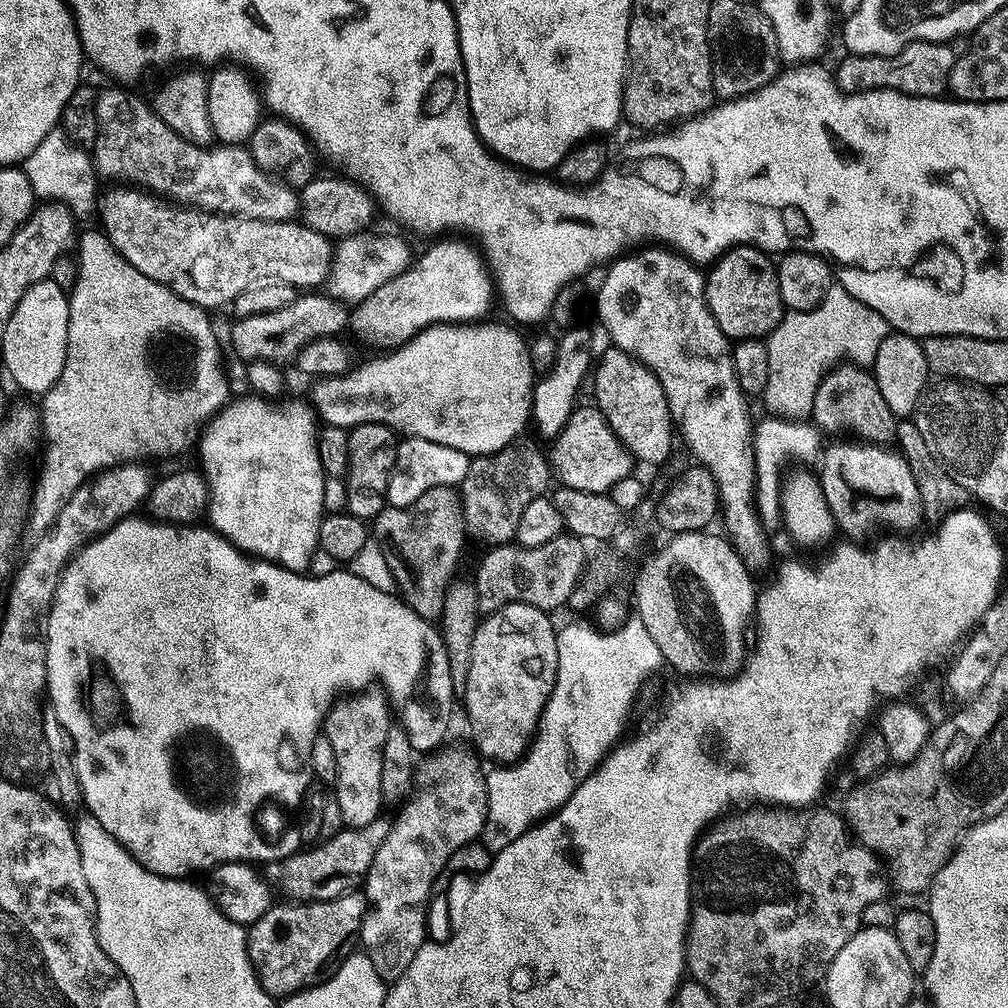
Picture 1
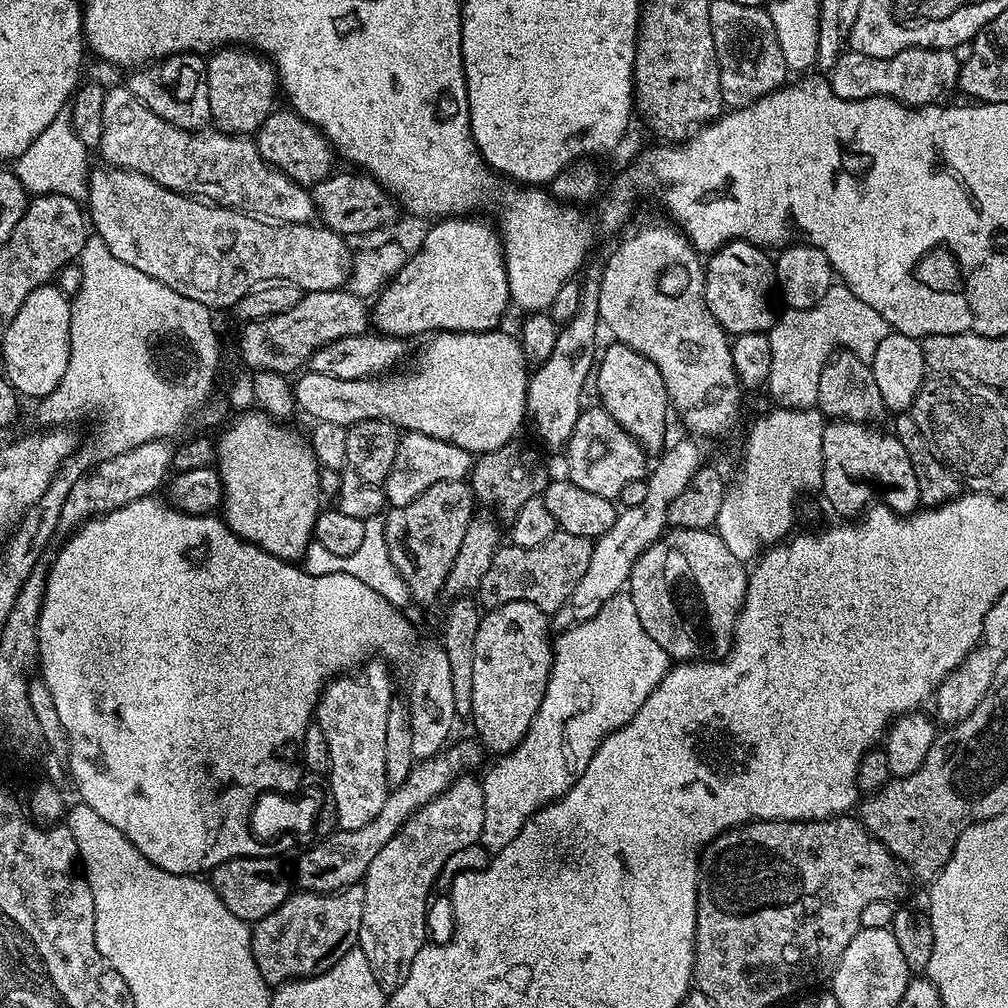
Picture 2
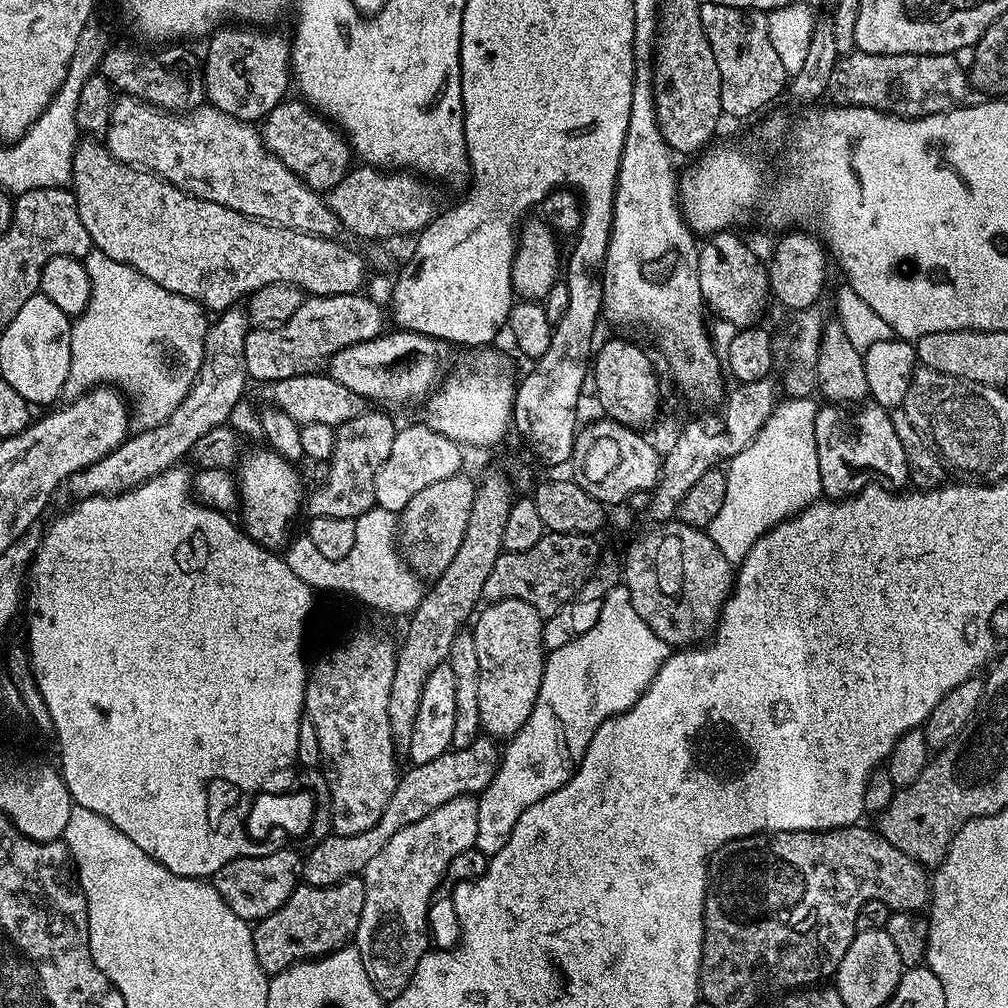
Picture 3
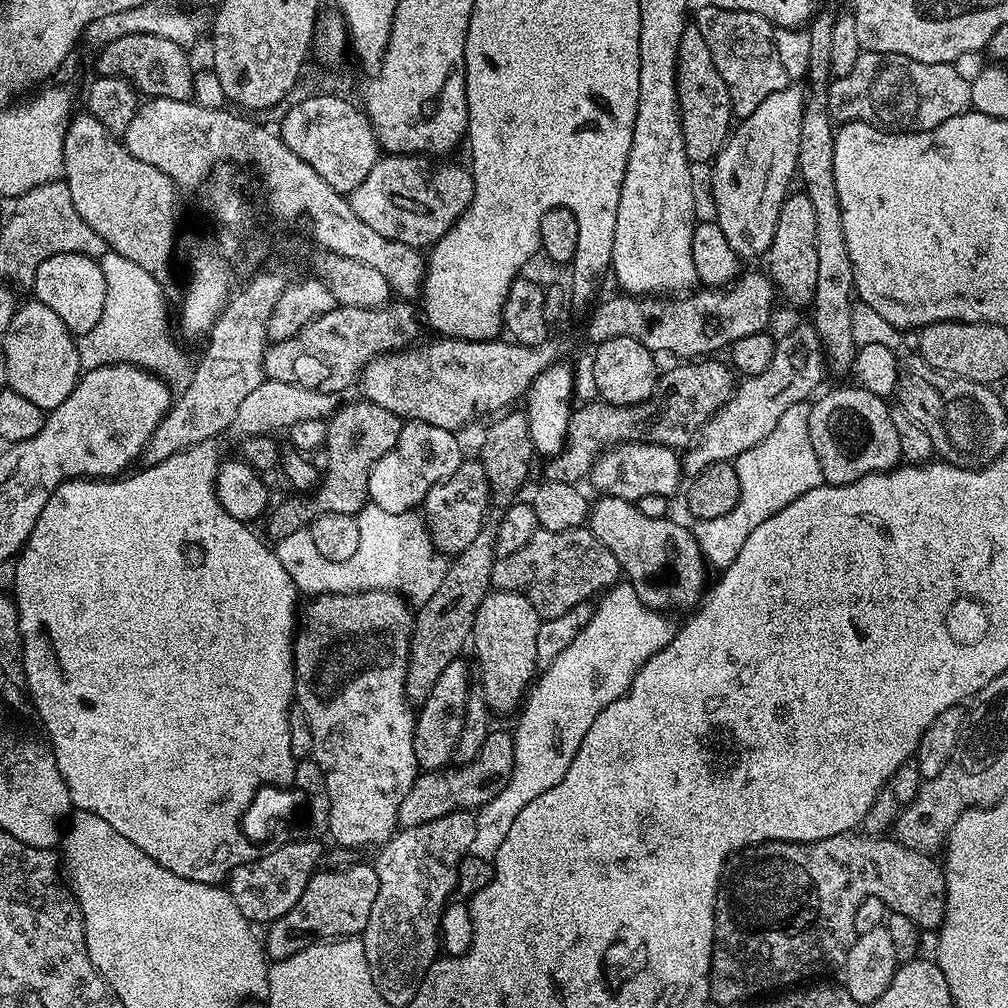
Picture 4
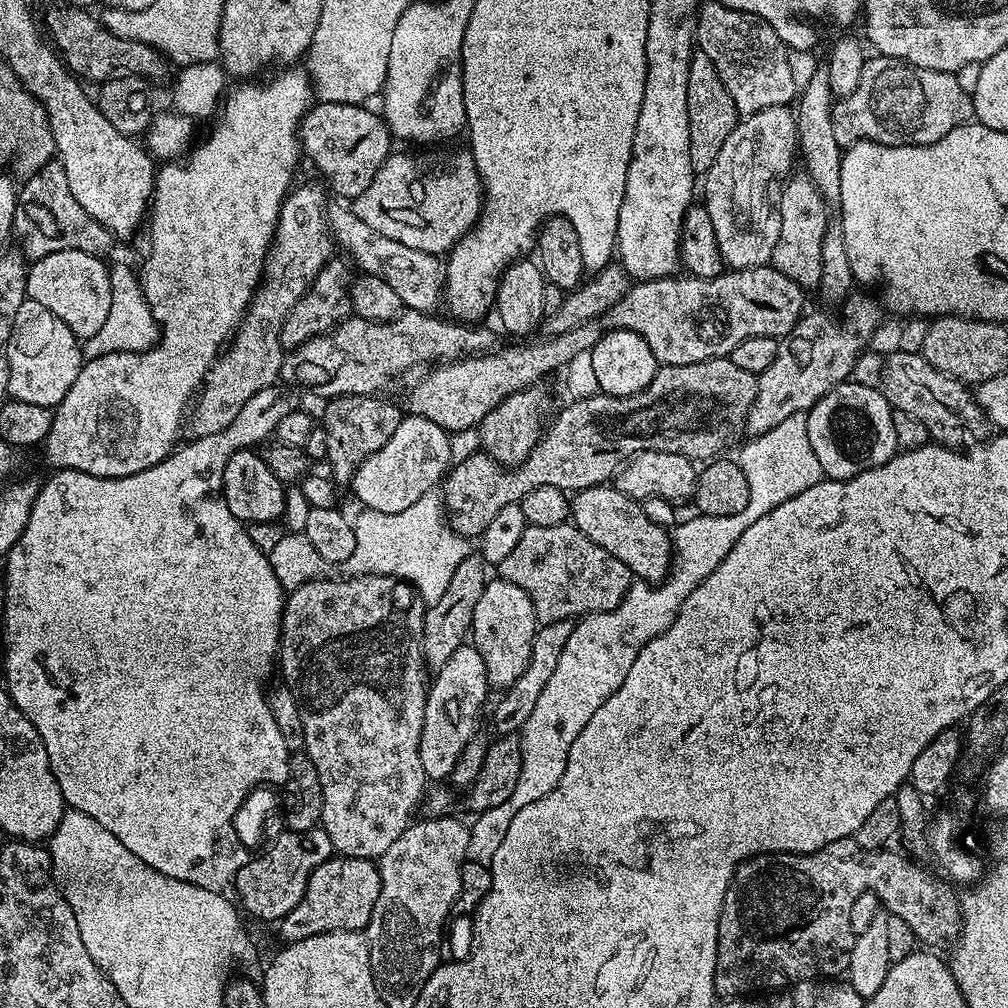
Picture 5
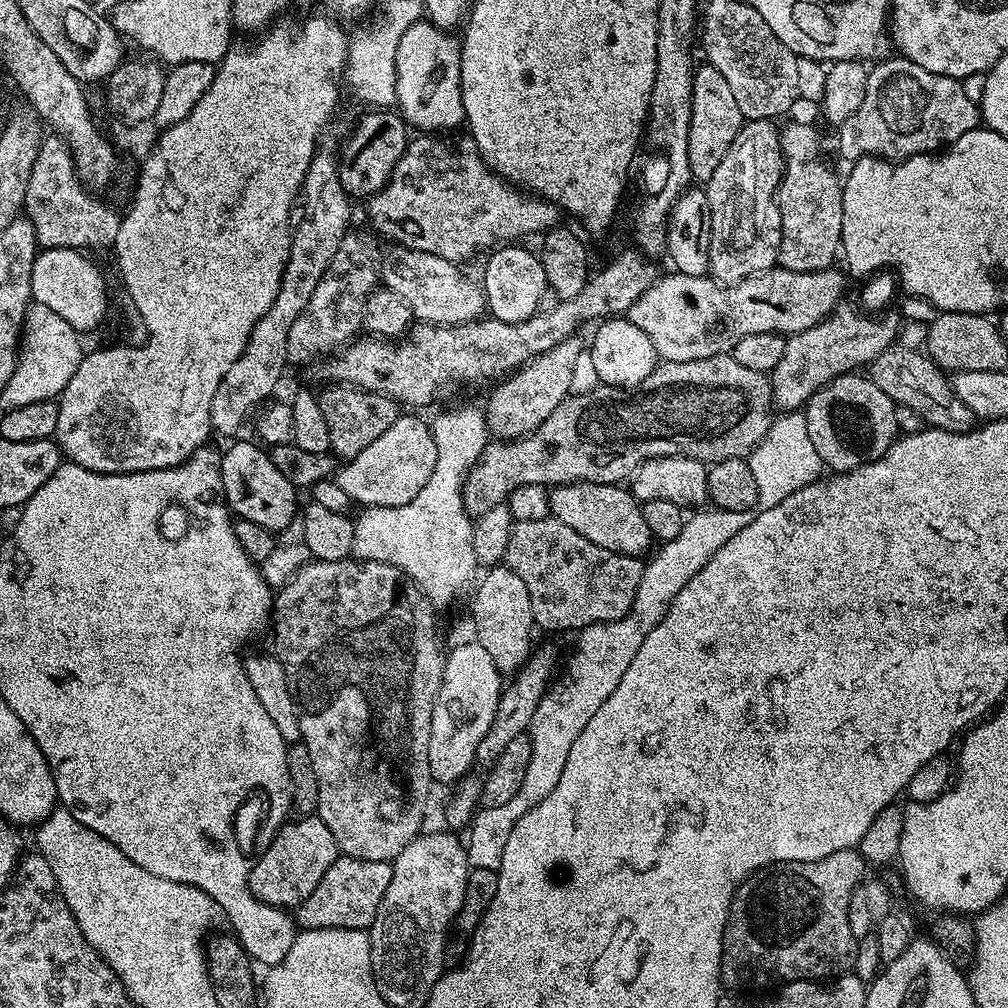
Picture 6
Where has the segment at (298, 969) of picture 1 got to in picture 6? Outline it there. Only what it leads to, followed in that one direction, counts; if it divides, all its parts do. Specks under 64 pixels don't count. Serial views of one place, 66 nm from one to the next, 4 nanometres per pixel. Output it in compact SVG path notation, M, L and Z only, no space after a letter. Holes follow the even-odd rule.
M337 855L336 861L322 874L322 882L314 886L314 894L306 898L300 907L295 909L294 919L301 929L326 930L327 928L362 928L371 929L374 918L378 914L378 906L382 902L382 894L386 894L386 886L390 886L392 865L387 860L355 860L352 856Z

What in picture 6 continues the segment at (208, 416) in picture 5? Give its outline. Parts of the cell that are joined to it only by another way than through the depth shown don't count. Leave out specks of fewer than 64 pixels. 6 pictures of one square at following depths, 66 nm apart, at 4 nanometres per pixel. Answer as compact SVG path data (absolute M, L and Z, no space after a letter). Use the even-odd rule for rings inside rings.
M323 141L311 159L301 188L304 218L301 221L299 219L293 229L290 254L284 267L284 281L280 284L278 298L274 298L274 306L270 306L268 313L254 326L246 350L238 362L234 362L234 366L225 370L220 377L218 390L214 392L212 427L217 433L220 431L224 436L235 437L244 419L251 414L252 407L260 403L263 405L284 376L284 368L288 364L286 338L290 334L290 326L294 326L298 314L306 310L306 302L310 302L318 282L322 282L322 274L326 274L326 268L338 252L339 243L350 230L348 224L352 202L341 184L339 165L339 143Z

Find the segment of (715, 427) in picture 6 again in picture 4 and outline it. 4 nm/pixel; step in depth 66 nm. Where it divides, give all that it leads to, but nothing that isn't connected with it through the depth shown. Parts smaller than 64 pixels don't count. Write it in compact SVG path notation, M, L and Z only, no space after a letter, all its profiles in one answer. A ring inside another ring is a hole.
M720 358L677 363L680 364L677 368L657 379L652 399L632 404L629 408L603 402L581 403L568 423L564 449L547 461L547 479L580 482L583 476L585 479L586 474L591 473L601 455L617 444L647 442L677 450L687 449L700 435L704 423L731 398L738 385L733 369L725 361L724 365L716 359ZM465 459L441 484L433 486L426 494L422 505L423 515L429 532L432 534L432 544L437 552L455 554L466 550L470 542L485 527L484 515L490 512L490 489L484 473L484 465L479 459Z

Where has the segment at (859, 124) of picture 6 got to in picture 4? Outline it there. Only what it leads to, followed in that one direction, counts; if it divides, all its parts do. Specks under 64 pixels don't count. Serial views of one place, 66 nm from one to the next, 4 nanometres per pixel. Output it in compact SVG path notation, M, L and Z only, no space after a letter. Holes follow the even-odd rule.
M861 51L858 62L854 62L854 70L845 76L835 77L828 86L828 110L837 121L861 120L885 130L929 132L934 130L934 126L942 126L946 118L954 118L971 108L972 86L958 74L954 64L918 62L898 54Z

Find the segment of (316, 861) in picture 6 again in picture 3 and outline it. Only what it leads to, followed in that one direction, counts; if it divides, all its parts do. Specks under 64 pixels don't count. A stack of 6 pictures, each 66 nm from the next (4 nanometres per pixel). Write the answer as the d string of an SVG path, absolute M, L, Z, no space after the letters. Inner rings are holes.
M292 848L270 850L265 856L243 856L234 858L222 866L214 877L218 894L238 914L238 918L255 922L274 914L290 898L296 885L302 880L302 856Z

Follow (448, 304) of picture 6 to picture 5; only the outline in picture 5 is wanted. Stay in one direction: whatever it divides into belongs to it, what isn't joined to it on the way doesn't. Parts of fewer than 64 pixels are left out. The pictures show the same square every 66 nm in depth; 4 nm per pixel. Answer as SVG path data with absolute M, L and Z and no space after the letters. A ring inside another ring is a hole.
M329 203L326 211L332 239L339 247L341 244L360 263L359 271L387 282L394 290L394 294L398 294L400 303L405 309L413 308L419 312L435 313L436 307L438 309L441 307L444 290L444 264L441 257L431 256L429 252L422 250L414 250L414 246L402 246L402 242L394 242L394 238L386 238L386 234L378 234L378 230L370 230L370 226L366 226L366 222L362 222L362 218L358 218L358 214L354 214L347 203L336 203L340 204Z

